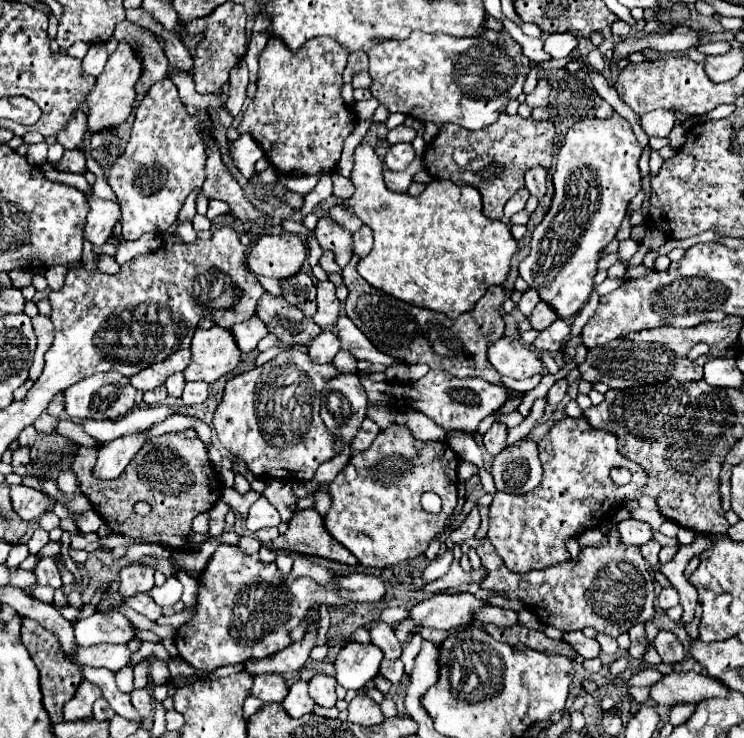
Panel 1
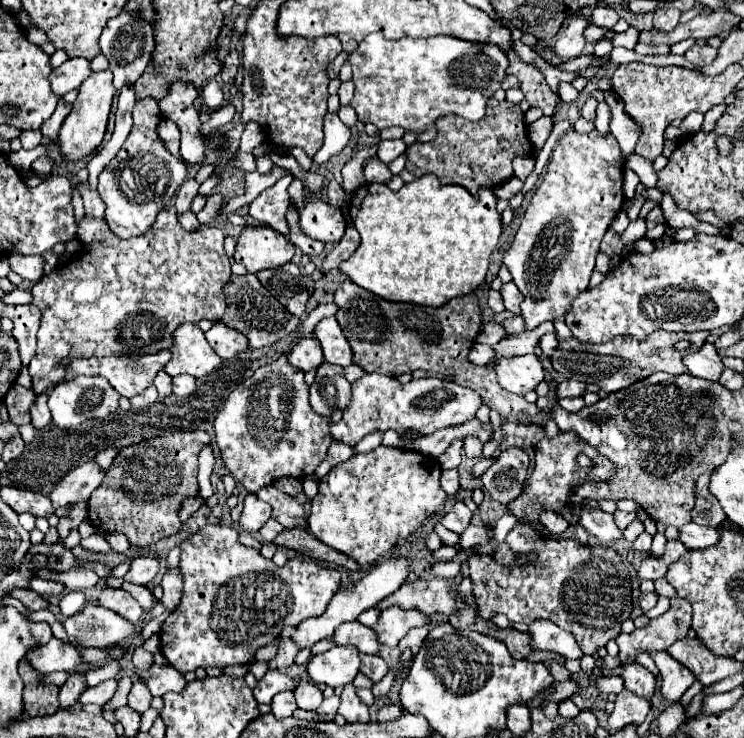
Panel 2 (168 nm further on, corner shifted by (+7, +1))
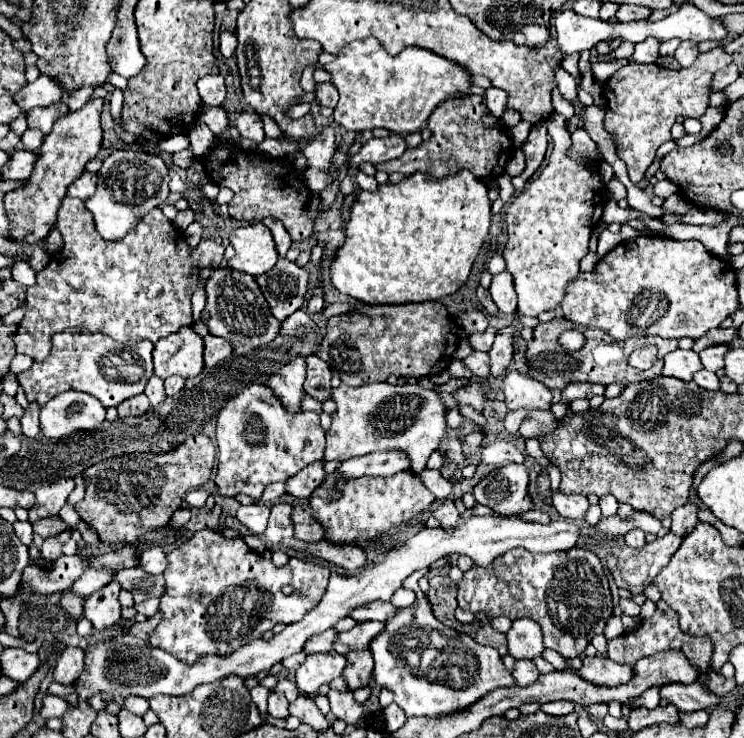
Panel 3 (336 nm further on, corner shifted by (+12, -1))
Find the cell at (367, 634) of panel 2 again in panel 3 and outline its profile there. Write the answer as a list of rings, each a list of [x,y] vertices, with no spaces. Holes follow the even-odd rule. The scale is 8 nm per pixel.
[[[330,628],[328,632],[322,632],[318,636],[312,636],[308,642],[306,642],[306,652],[308,654],[316,654],[316,652],[328,652],[332,650],[332,644],[336,642],[336,636],[338,632],[334,628]]]

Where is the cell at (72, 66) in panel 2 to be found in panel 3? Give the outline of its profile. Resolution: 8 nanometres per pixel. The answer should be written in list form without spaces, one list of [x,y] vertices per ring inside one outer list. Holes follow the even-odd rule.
[[[40,76],[38,80],[34,80],[32,84],[28,84],[16,94],[16,104],[24,112],[28,112],[36,106],[48,106],[60,102],[62,96],[64,96],[64,88],[60,88],[60,84],[52,80],[52,76]]]

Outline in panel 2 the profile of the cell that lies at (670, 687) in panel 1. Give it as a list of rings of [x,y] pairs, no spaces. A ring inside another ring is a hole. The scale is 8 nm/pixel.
[[[637,662],[623,666],[621,678],[623,678],[625,688],[631,690],[637,696],[651,698],[653,692],[655,692],[655,676],[647,668],[643,668],[641,664],[637,664]]]

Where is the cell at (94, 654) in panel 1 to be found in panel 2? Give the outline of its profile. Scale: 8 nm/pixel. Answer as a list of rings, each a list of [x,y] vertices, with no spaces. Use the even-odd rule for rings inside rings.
[[[51,638],[41,648],[29,650],[27,662],[31,664],[33,670],[41,674],[49,674],[57,670],[73,672],[73,670],[81,670],[83,666],[81,654],[71,644],[65,644],[63,640],[57,640],[57,638]]]

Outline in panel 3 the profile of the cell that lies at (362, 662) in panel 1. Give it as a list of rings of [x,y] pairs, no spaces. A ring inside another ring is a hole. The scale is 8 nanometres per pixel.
[[[338,652],[308,654],[296,670],[296,684],[302,692],[314,694],[322,684],[330,684],[334,678],[342,676],[344,664],[346,658]]]

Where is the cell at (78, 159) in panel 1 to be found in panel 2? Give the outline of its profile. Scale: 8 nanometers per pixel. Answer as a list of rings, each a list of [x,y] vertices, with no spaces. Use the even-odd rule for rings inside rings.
[[[41,156],[41,158],[37,158],[37,160],[31,164],[31,170],[33,170],[35,174],[49,174],[51,168],[53,168],[53,160],[51,160],[49,156]]]

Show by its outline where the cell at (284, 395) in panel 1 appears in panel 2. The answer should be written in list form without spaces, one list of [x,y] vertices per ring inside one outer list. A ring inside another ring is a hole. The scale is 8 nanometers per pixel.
[[[285,356],[269,366],[255,370],[249,380],[245,380],[231,392],[229,400],[217,414],[215,440],[231,476],[237,478],[249,494],[257,494],[263,486],[269,486],[273,480],[283,476],[307,478],[309,474],[313,474],[317,464],[323,462],[327,448],[333,442],[329,434],[329,420],[311,410],[309,388],[303,380],[303,374],[301,370],[293,370]]]

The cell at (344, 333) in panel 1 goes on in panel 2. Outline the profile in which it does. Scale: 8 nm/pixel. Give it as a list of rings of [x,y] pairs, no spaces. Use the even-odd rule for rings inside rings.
[[[335,316],[323,318],[315,326],[315,332],[313,334],[321,342],[323,356],[325,356],[327,362],[333,362],[333,364],[339,364],[339,366],[349,366],[353,362],[349,344],[345,342],[343,330],[339,328],[339,322],[335,320]]]

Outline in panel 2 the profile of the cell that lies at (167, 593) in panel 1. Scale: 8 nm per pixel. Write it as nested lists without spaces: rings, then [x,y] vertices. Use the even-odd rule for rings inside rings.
[[[123,582],[123,588],[125,588],[125,592],[129,592],[129,594],[141,604],[141,608],[147,610],[147,612],[149,612],[155,604],[159,604],[145,586],[135,586],[135,584],[129,584],[129,582]]]

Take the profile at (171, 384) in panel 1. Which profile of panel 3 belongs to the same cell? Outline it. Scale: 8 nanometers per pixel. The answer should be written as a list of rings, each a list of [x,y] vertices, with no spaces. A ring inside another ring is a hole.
[[[152,376],[152,378],[148,380],[148,386],[146,386],[144,394],[148,396],[148,400],[150,400],[152,406],[158,406],[160,402],[164,402],[164,398],[166,398],[166,392],[164,392],[164,380],[160,380],[158,376]]]

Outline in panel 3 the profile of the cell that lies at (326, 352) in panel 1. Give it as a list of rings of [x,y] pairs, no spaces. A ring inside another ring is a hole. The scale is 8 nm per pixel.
[[[296,356],[278,374],[274,374],[268,380],[268,386],[274,390],[274,394],[280,398],[280,402],[290,412],[298,412],[300,410],[302,384],[304,384],[304,358],[306,356]]]

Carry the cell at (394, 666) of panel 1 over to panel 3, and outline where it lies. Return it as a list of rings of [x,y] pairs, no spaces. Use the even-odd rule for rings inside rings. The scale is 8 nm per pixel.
[[[348,652],[346,654],[346,668],[344,668],[344,678],[348,680],[350,690],[364,688],[370,678],[372,678],[372,654],[370,652]]]

